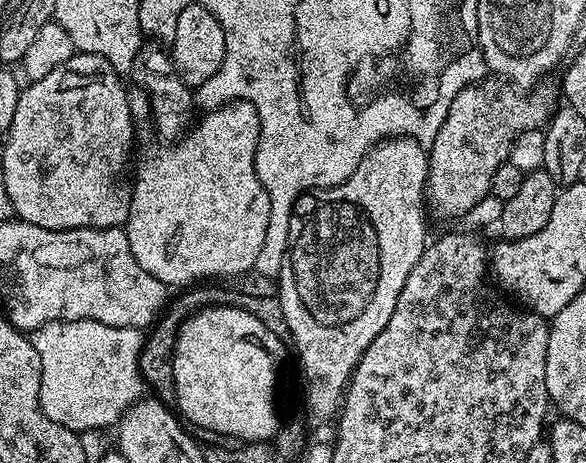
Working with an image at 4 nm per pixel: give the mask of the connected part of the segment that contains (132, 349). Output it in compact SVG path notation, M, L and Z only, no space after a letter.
M66 321L47 323L31 336L38 349L38 361L42 361L40 378L40 408L50 421L58 421L66 429L77 433L100 433L103 427L119 424L120 416L145 394L146 384L140 374L140 351L146 335L139 327L115 327L102 325L102 321Z

